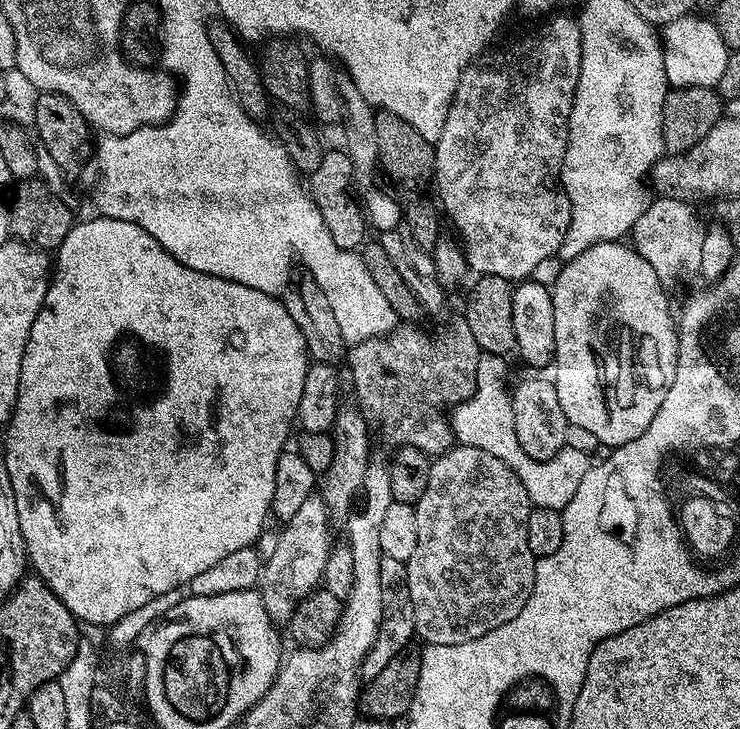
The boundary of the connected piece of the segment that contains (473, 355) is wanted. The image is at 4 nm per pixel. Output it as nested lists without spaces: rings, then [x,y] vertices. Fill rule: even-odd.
[[[462,318],[457,319],[452,332],[436,332],[433,336],[416,327],[420,326],[397,326],[383,338],[351,345],[346,365],[356,391],[355,403],[374,424],[376,419],[381,434],[392,446],[414,446],[435,458],[454,444],[454,429],[440,404],[455,406],[473,399],[482,353]]]

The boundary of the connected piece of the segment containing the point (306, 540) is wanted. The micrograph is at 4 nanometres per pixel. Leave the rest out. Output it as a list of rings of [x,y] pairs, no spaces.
[[[314,494],[310,498],[306,498],[306,502],[302,502],[302,506],[294,514],[294,518],[287,520],[281,527],[284,529],[281,530],[280,537],[277,538],[276,545],[272,548],[272,553],[266,556],[266,559],[263,561],[258,581],[258,591],[262,602],[266,606],[266,614],[272,619],[273,624],[277,626],[287,625],[288,620],[294,614],[296,603],[302,597],[315,592],[318,585],[323,581],[324,571],[326,570],[326,558],[334,547],[332,532],[328,529],[328,520],[330,521],[328,507],[325,506],[319,495]]]

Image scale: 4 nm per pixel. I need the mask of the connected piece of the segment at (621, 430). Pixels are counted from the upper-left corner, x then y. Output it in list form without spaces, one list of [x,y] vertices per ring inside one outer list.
[[[619,240],[602,241],[583,250],[565,267],[550,284],[554,314],[554,346],[556,347],[554,383],[562,414],[569,424],[583,426],[605,449],[621,448],[639,438],[654,422],[674,370],[678,366],[677,317],[668,305],[669,294],[653,267],[640,253]]]

